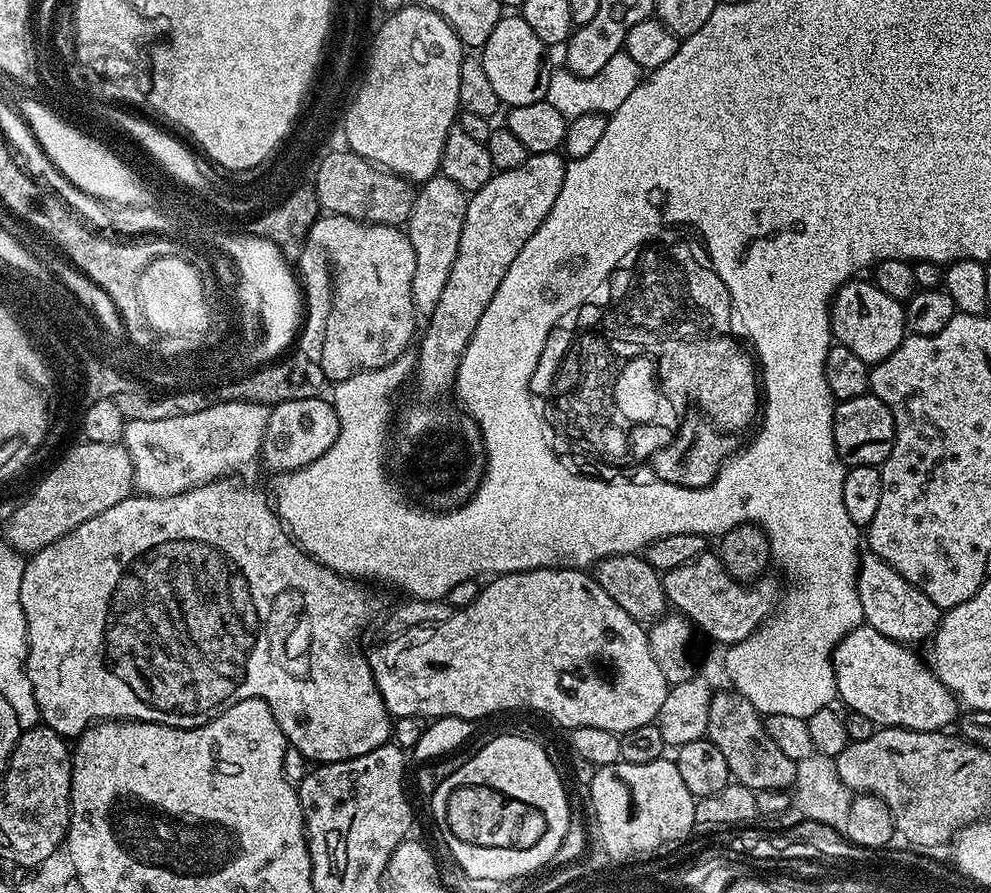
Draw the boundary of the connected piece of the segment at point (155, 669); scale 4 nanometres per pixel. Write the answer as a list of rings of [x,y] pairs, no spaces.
[[[232,478],[212,480],[209,484],[199,484],[197,488],[191,488],[182,494],[174,494],[173,496],[133,494],[122,502],[118,502],[118,506],[110,506],[110,510],[102,510],[102,514],[94,514],[94,518],[90,518],[86,522],[82,522],[82,526],[70,530],[70,534],[58,538],[58,542],[31,553],[30,559],[24,565],[24,573],[22,574],[22,610],[26,614],[26,634],[28,635],[28,656],[24,659],[24,669],[28,671],[30,686],[34,692],[34,702],[38,704],[38,710],[40,711],[40,719],[47,727],[52,728],[65,738],[79,738],[85,730],[102,720],[141,720],[151,724],[174,726],[175,728],[201,728],[206,722],[210,722],[214,718],[218,718],[226,710],[230,710],[230,706],[234,706],[246,698],[258,698],[268,703],[274,718],[278,722],[278,726],[282,730],[284,739],[288,741],[291,747],[300,751],[308,762],[315,762],[317,765],[333,764],[339,760],[349,760],[350,758],[358,758],[362,754],[370,754],[370,750],[380,748],[389,743],[394,723],[393,717],[388,715],[379,686],[376,684],[375,674],[372,672],[369,657],[365,653],[363,656],[356,649],[356,639],[359,638],[360,631],[364,628],[364,623],[372,616],[372,600],[368,597],[367,590],[364,589],[367,587],[355,579],[339,576],[337,572],[331,572],[330,569],[323,568],[314,557],[309,556],[289,536],[288,529],[284,527],[280,517],[277,516],[275,507],[270,503],[269,497],[267,500],[258,489],[247,488],[246,485],[235,484],[234,481],[235,479]]]

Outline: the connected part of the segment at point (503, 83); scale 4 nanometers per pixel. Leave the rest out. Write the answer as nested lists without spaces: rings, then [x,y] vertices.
[[[501,15],[498,26],[494,26],[478,56],[482,66],[486,66],[486,74],[494,85],[494,91],[498,93],[501,105],[514,108],[530,106],[530,102],[538,102],[549,95],[552,72],[548,69],[548,56],[544,52],[547,52],[546,45],[520,15]]]

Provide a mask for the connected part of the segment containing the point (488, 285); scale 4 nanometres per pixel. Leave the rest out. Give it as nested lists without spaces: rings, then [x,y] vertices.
[[[534,152],[528,155],[522,166],[514,166],[514,170],[496,172],[482,186],[482,190],[471,193],[466,206],[466,222],[462,222],[462,238],[458,238],[458,254],[454,254],[454,266],[450,266],[450,278],[446,278],[446,286],[442,290],[442,298],[438,298],[438,306],[434,306],[431,316],[427,317],[428,329],[418,340],[420,353],[414,356],[414,381],[424,396],[444,396],[453,391],[456,382],[456,371],[460,365],[462,354],[478,326],[478,318],[486,314],[486,306],[490,306],[490,298],[494,298],[494,290],[502,286],[502,278],[506,278],[506,270],[510,270],[514,258],[518,258],[518,250],[526,246],[530,234],[542,226],[546,214],[550,214],[550,206],[554,206],[554,198],[558,198],[558,190],[562,190],[566,160],[556,152]]]

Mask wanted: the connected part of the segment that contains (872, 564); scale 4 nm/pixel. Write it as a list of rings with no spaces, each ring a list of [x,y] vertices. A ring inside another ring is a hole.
[[[871,554],[860,557],[860,569],[856,571],[856,589],[858,602],[862,602],[864,623],[868,624],[878,634],[890,638],[905,646],[916,646],[919,640],[931,641],[940,626],[942,610],[918,586],[914,586],[894,566],[882,562],[882,558]]]

